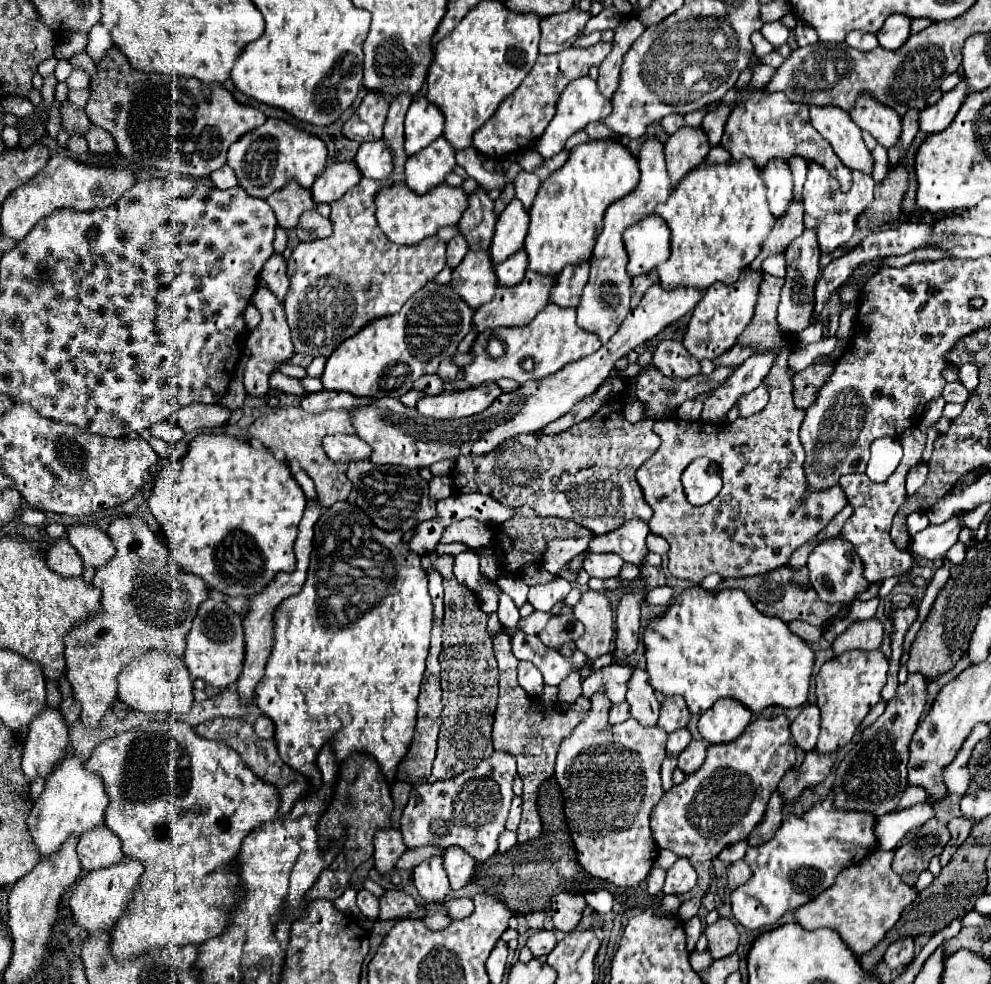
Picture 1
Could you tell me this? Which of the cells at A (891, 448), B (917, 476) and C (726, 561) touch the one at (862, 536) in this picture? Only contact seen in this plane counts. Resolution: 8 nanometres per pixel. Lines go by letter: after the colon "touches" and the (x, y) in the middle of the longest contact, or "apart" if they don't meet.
A: touches (895, 468)
B: touches (907, 474)
C: touches (844, 493)

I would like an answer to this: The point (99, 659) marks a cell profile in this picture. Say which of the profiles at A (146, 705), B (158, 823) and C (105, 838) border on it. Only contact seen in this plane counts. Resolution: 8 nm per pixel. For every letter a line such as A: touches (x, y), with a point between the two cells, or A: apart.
A: touches (145, 654)
B: touches (98, 723)
C: apart

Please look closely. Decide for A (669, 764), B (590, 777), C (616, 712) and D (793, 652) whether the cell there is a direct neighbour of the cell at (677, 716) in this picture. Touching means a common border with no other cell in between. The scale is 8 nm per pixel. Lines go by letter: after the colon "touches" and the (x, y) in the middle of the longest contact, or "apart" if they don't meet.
A: apart
B: touches (662, 728)
C: apart
D: touches (683, 699)

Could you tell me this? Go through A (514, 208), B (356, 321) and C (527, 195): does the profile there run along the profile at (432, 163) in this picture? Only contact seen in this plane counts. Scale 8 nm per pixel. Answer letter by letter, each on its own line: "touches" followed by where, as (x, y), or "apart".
A: apart
B: touches (403, 169)
C: apart

